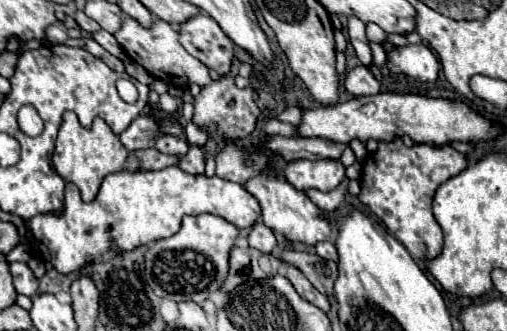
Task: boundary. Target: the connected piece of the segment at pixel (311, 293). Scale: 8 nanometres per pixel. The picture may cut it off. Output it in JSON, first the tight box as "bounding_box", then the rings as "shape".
{"bounding_box":[286,264,330,312],"shape":[[[288,264],[288,266],[286,266],[286,276],[288,276],[288,280],[292,282],[294,290],[296,290],[304,300],[312,302],[314,306],[318,306],[318,308],[324,310],[324,312],[330,310],[330,302],[328,302],[328,298],[322,296],[322,294],[310,284],[310,280],[308,280],[296,266]]]}

